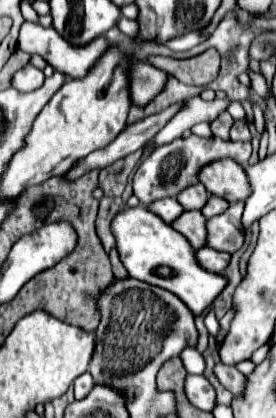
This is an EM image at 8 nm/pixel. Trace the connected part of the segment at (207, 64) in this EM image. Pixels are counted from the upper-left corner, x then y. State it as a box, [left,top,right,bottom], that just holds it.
[150,48,220,86]

